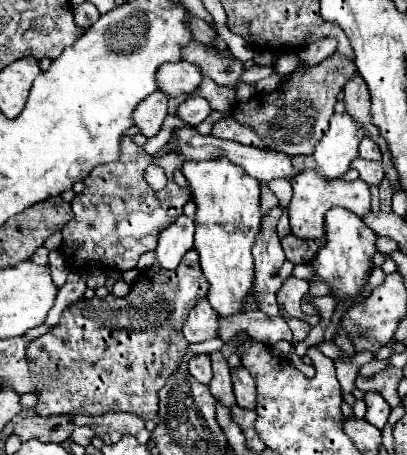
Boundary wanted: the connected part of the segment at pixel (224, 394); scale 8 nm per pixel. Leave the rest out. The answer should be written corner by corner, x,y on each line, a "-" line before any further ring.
213,352
211,354
211,362
213,362
213,380
209,384
211,394
217,400
223,400
223,404
235,406
233,384
231,384
231,370
229,370
223,354
221,352

